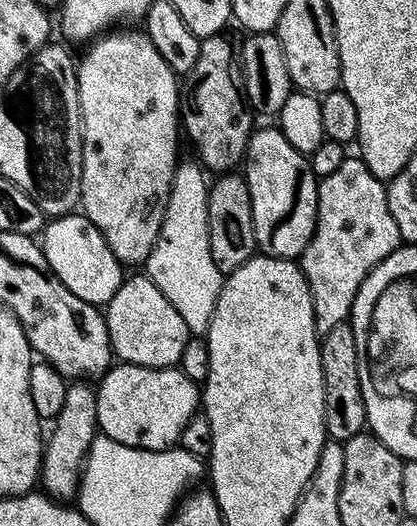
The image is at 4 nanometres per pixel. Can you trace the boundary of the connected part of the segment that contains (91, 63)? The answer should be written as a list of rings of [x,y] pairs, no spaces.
[[[116,28],[111,32],[99,35],[87,47],[89,50],[84,55],[79,55],[76,68],[76,79],[80,85],[80,127],[84,137],[82,144],[82,192],[80,193],[79,209],[85,218],[92,221],[94,228],[98,228],[98,232],[102,232],[106,244],[110,244],[110,252],[114,252],[117,260],[128,268],[138,265],[139,262],[140,265],[147,263],[150,252],[158,240],[166,212],[166,204],[172,191],[172,181],[176,175],[178,159],[181,157],[181,155],[179,156],[180,138],[182,142],[182,86],[178,81],[178,75],[170,68],[170,64],[166,64],[166,60],[162,58],[162,52],[158,52],[158,48],[154,48],[148,33],[143,29],[132,29],[136,28]]]

